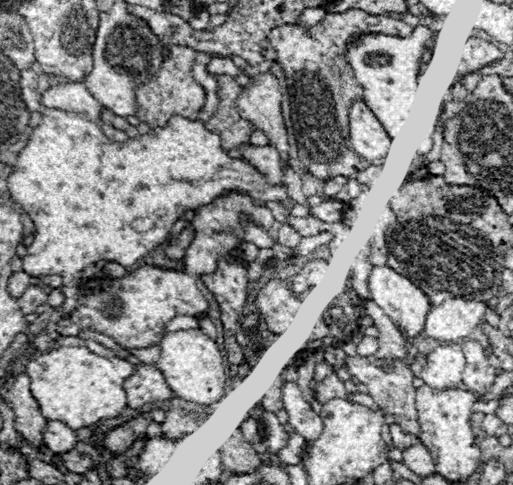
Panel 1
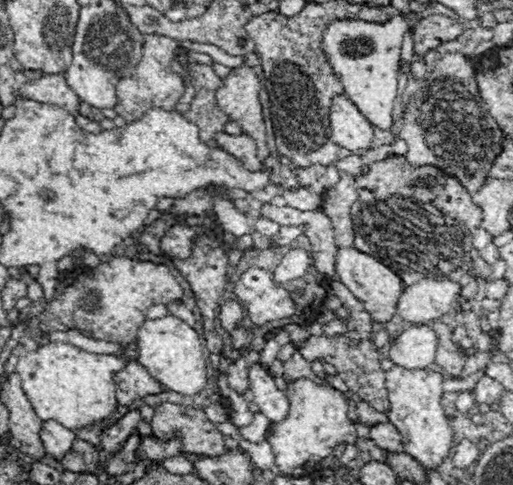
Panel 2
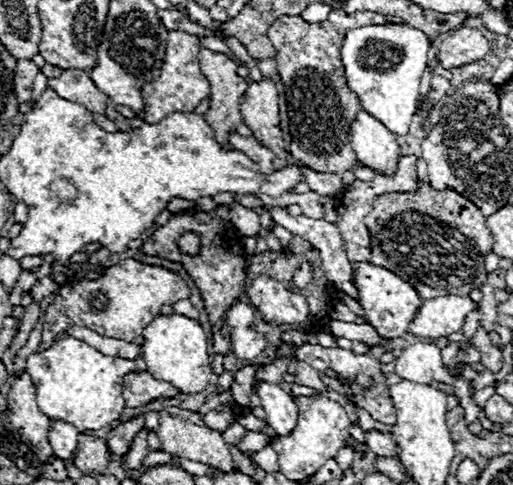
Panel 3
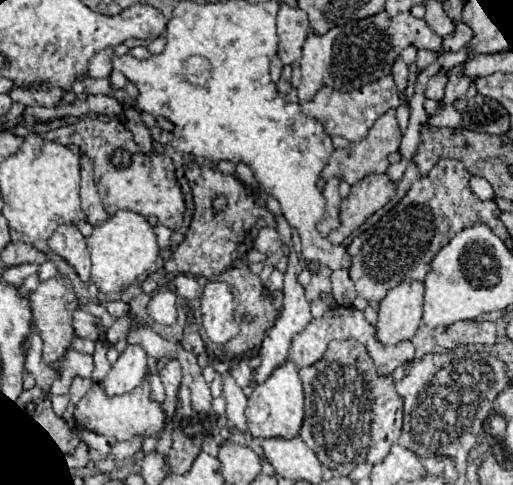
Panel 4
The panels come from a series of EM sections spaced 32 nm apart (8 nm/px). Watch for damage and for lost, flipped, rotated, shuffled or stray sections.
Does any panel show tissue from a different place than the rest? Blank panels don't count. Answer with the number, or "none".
none

